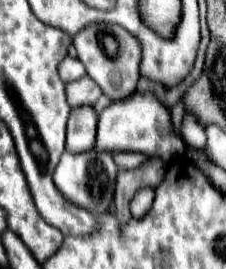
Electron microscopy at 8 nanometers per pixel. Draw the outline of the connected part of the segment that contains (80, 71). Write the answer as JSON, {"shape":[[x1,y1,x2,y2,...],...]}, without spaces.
{"shape":[[66,56,58,67,59,76,62,76,64,83,72,82,72,80,78,80,84,76,84,66,78,58,70,58]]}

